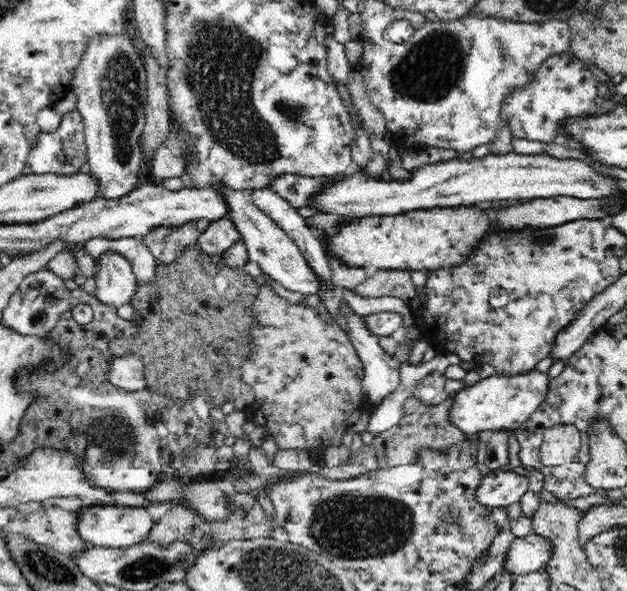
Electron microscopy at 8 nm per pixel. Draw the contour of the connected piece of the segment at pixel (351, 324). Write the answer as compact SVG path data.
M342 298L337 307L337 314L334 315L337 320L344 323L344 330L352 342L352 345L358 350L361 356L361 361L365 364L365 378L362 383L363 394L368 399L368 402L378 403L384 400L399 383L400 379L400 366L398 361L393 355L385 353L380 345L380 337L370 331L366 319L359 313L352 310L352 306L348 305L348 301Z

